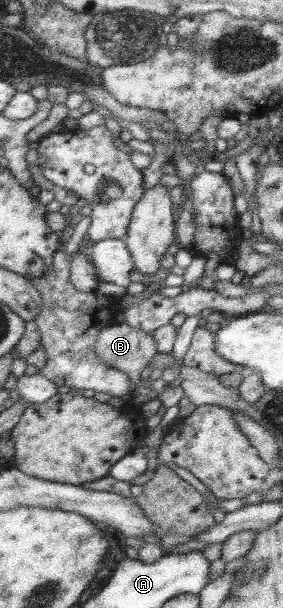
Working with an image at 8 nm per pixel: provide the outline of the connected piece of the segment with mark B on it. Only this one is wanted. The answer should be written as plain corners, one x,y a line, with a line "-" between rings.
126,322
121,325
110,325
96,335
95,352
103,364
124,372
129,378
132,378
135,385
140,382
140,374
149,366
157,353
151,336
135,330
128,326

